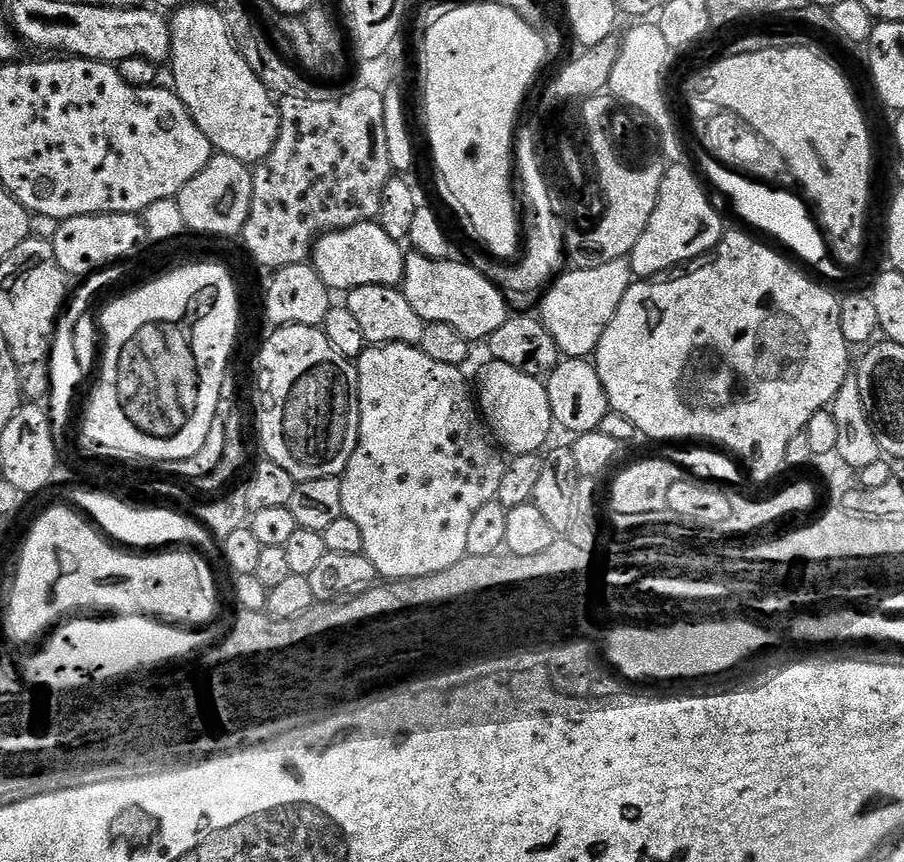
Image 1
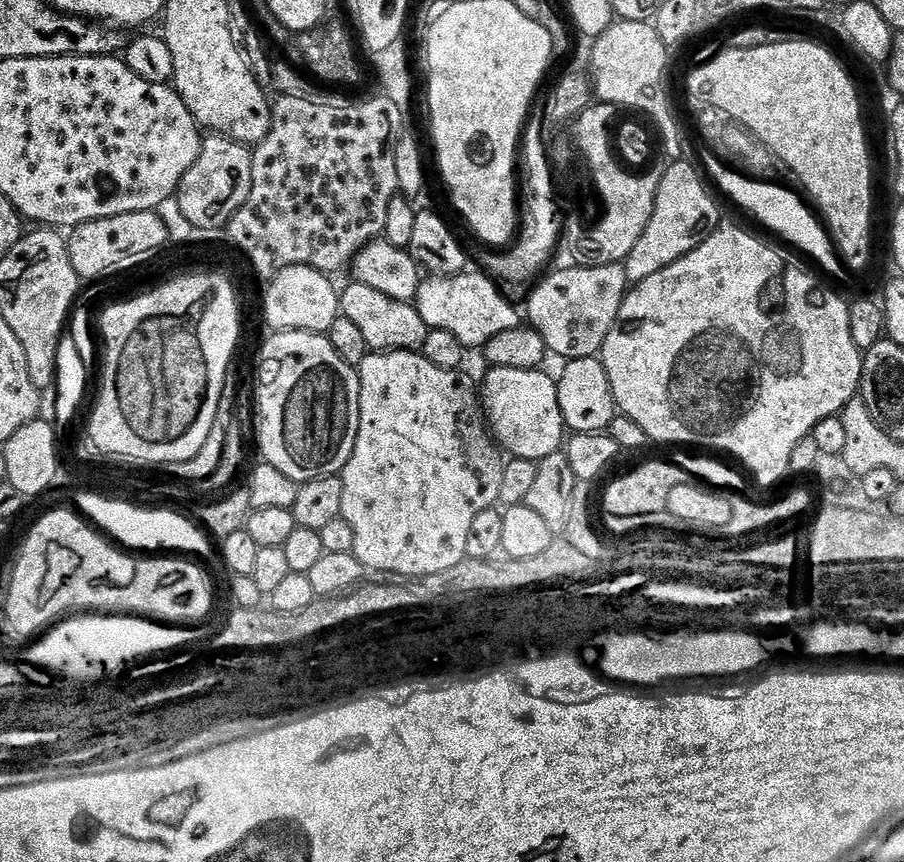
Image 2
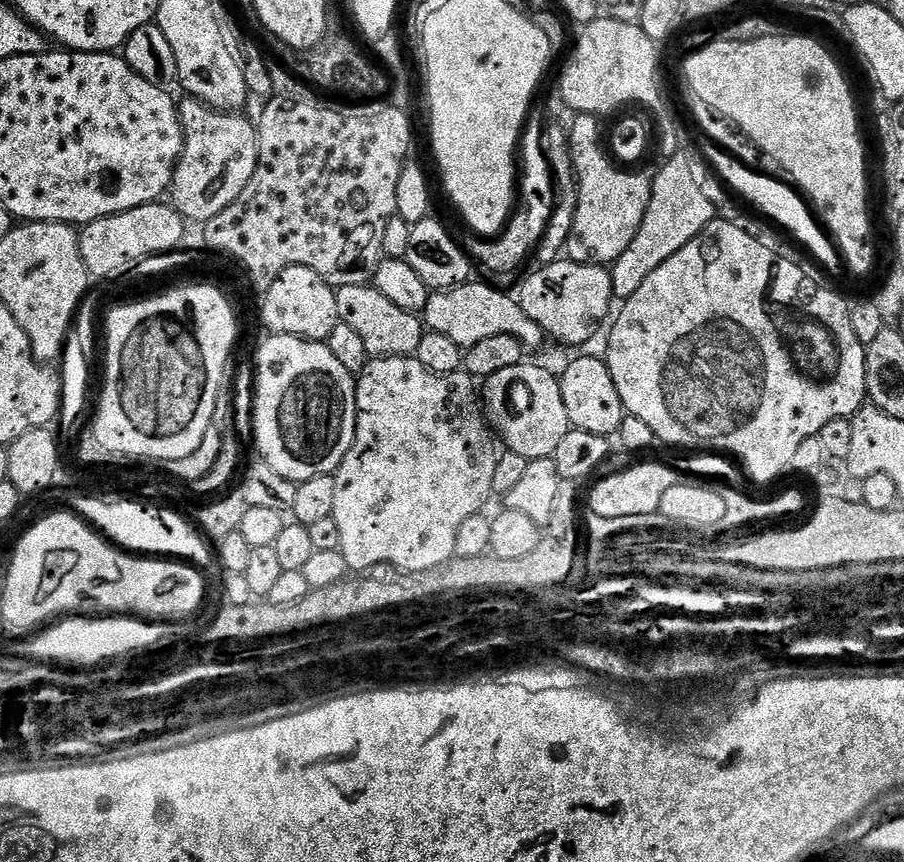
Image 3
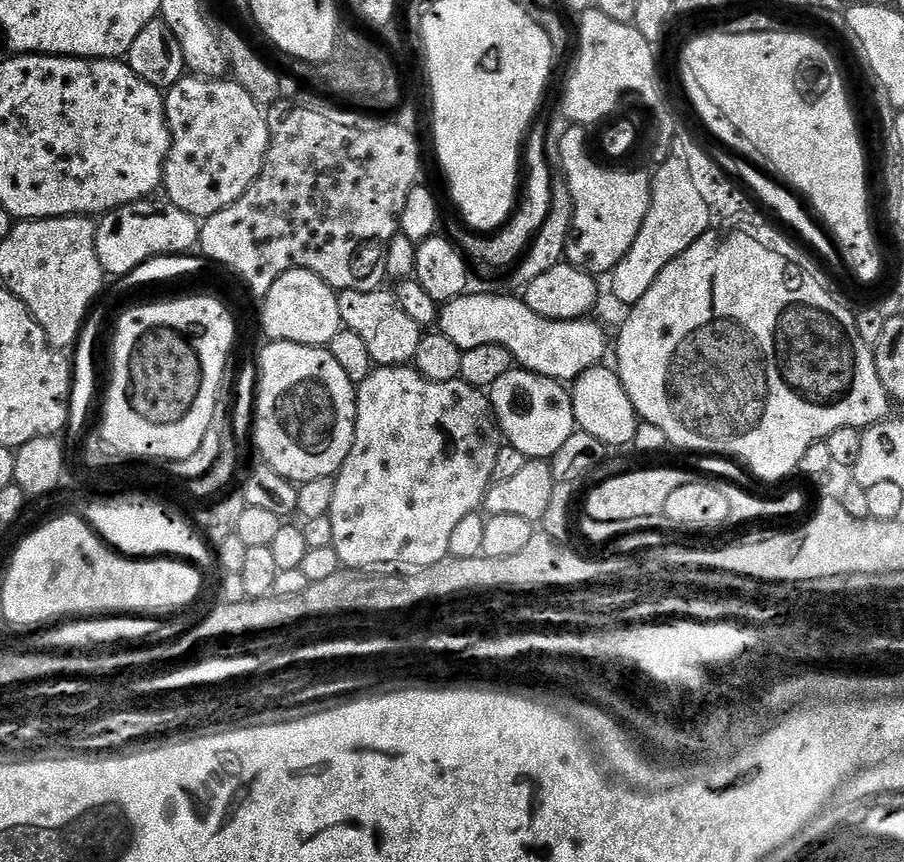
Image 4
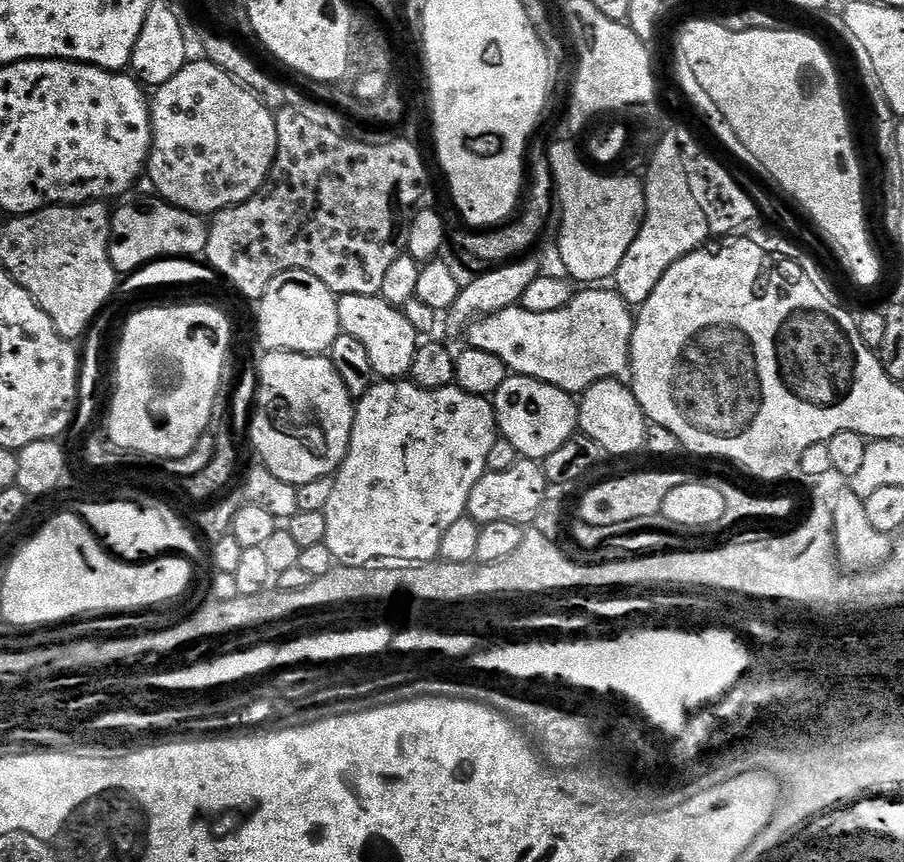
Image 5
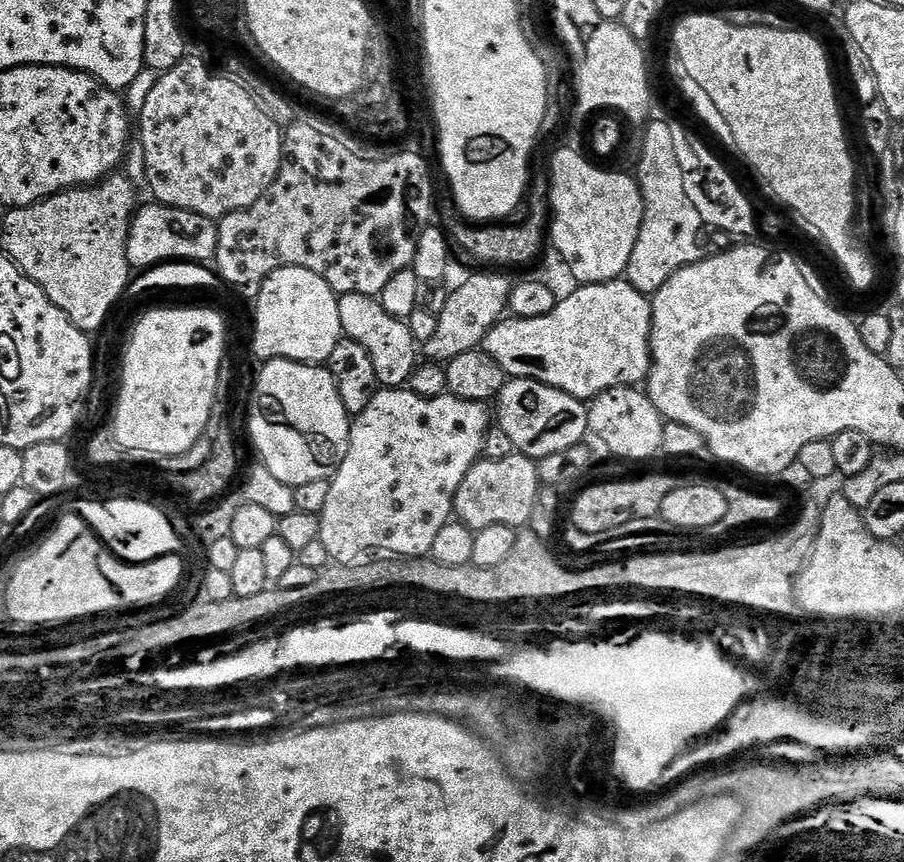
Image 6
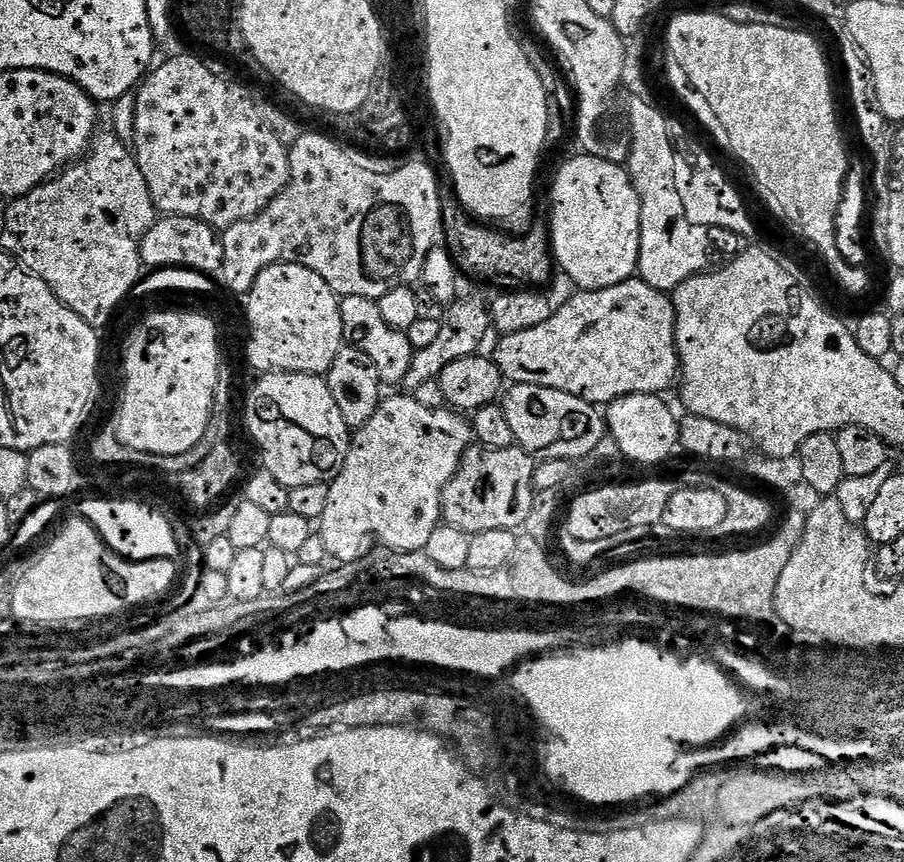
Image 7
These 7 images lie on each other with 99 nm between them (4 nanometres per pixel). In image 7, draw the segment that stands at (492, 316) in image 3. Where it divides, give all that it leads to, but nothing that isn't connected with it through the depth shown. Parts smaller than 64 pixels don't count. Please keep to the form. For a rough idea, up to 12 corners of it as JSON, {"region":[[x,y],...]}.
{"region":[[580,290],[497,339],[505,381],[597,406],[677,383],[669,293]]}

